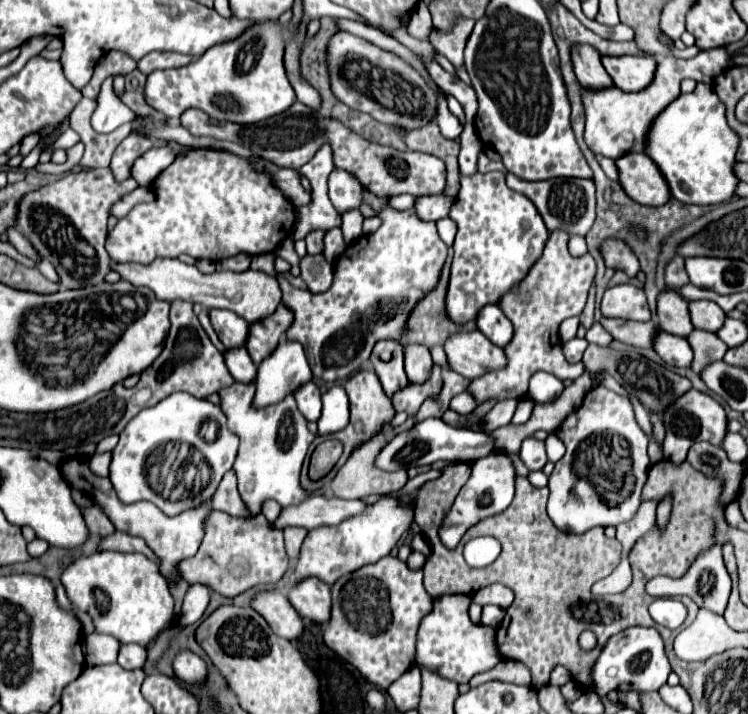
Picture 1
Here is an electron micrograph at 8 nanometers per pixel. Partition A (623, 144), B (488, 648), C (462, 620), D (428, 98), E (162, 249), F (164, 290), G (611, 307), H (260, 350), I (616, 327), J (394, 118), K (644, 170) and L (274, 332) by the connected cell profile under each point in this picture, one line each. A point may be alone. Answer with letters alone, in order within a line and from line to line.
A
B C
D J
E
F
G
H L
I
K

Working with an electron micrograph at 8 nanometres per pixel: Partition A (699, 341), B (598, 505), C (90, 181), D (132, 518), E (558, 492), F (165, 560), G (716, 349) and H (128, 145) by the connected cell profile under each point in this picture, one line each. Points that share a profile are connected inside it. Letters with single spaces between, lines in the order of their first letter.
A G
B E
C
D F
H

